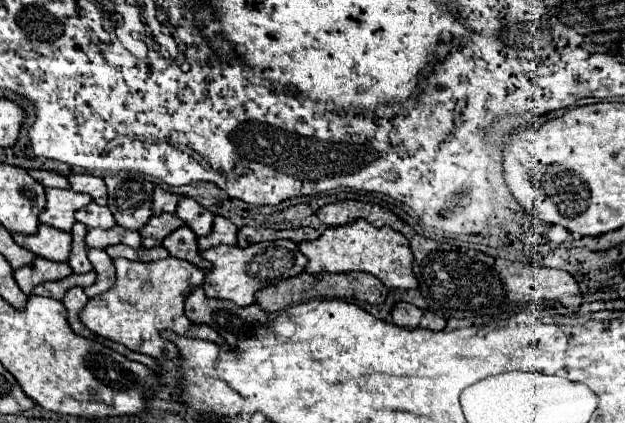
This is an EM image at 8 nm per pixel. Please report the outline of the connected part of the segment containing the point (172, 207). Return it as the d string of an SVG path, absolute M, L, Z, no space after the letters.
M156 186L154 188L154 206L152 206L152 212L154 214L164 214L164 212L174 214L176 212L176 206L178 206L178 202L182 198L184 198L182 194L172 194L172 192Z

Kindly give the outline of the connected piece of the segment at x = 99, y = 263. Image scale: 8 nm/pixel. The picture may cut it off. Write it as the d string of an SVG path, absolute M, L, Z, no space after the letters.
M88 250L88 258L90 258L96 274L98 274L98 282L94 282L84 292L88 294L88 298L94 298L94 296L100 296L102 292L106 292L106 290L110 290L114 286L116 268L114 268L112 258L104 250Z

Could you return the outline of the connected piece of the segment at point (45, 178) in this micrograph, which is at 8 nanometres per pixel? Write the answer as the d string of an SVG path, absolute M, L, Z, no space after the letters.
M28 170L28 174L38 180L44 188L70 188L68 180L58 172L46 172L46 170Z

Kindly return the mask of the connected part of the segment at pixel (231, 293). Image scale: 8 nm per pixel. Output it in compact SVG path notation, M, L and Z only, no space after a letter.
M274 240L274 242L258 242L248 248L240 246L214 246L206 252L202 252L206 260L214 264L214 270L206 272L206 282L204 282L204 292L208 298L224 298L232 300L238 306L250 306L256 302L256 292L280 284L282 280L296 276L304 272L308 260L306 256L298 250L298 244L292 240Z

